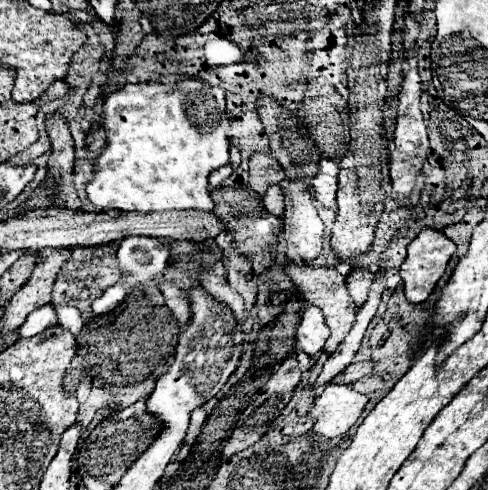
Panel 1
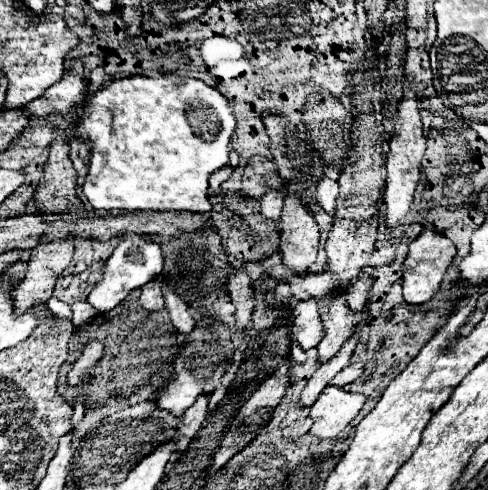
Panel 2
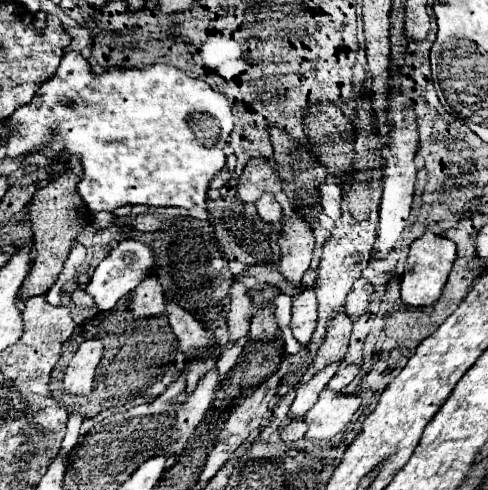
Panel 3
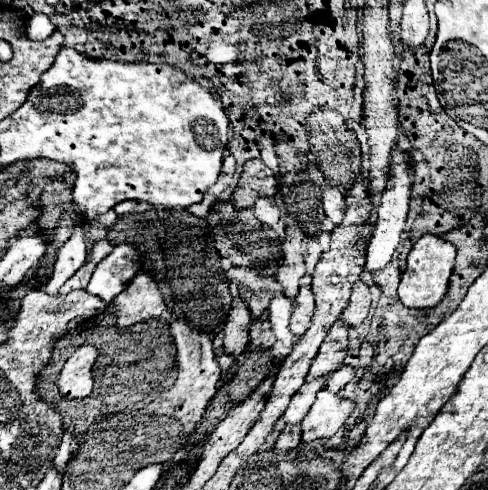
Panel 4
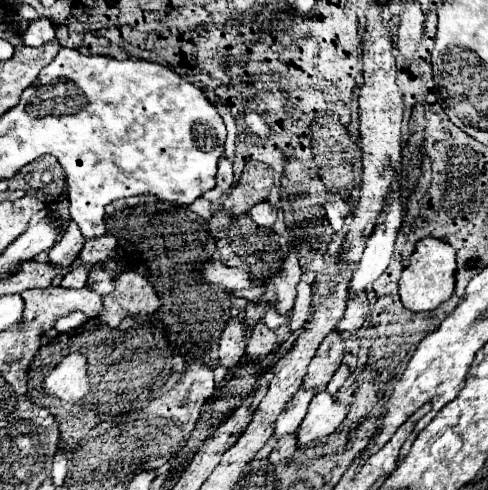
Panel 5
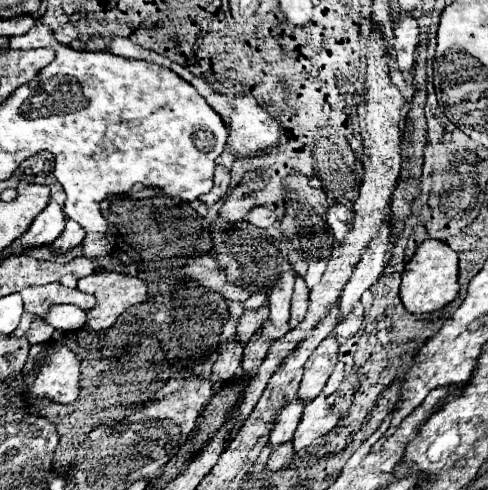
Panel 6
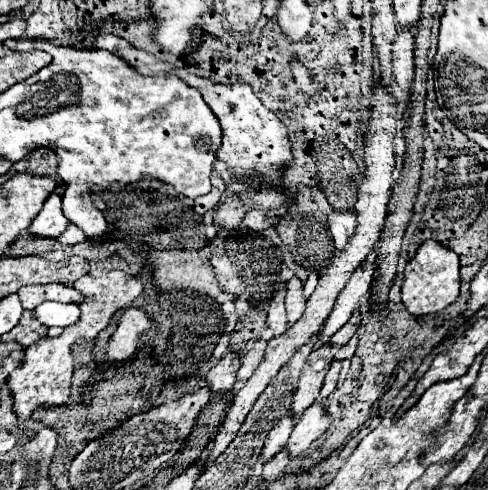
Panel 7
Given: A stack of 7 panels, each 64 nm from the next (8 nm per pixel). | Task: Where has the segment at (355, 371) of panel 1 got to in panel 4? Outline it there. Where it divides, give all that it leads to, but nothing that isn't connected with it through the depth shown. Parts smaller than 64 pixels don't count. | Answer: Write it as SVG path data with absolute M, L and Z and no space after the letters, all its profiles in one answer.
M344 364L344 366L340 366L340 368L330 376L326 388L328 388L330 392L340 392L352 378L354 378L354 370Z

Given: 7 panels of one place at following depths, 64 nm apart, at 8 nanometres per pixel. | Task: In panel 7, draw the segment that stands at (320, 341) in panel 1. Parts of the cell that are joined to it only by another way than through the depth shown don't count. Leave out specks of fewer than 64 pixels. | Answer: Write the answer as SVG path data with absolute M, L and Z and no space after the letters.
M294 276L286 282L286 312L288 312L288 324L294 324L302 312L304 312L304 306L306 306L306 300L304 300L304 294L302 294L302 282Z

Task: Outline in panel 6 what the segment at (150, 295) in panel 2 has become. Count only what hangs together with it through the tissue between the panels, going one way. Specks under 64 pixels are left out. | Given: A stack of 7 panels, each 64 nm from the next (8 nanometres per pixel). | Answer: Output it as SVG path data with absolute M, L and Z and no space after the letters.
M96 272L96 274L84 276L84 278L78 280L78 290L92 294L96 298L96 306L86 312L88 320L86 320L84 330L88 330L90 334L96 334L96 332L110 328L116 322L116 318L122 312L126 312L132 304L140 304L140 302L148 300L146 284L138 276L128 276L128 274L122 274L122 272Z

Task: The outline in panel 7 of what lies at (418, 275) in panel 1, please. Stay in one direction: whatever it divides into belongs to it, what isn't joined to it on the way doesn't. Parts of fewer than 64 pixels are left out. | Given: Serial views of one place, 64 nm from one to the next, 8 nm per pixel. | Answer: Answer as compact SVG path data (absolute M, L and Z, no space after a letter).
M426 240L420 244L416 256L406 264L402 280L402 302L412 316L436 314L448 308L460 292L460 264L456 252L442 246L436 240Z

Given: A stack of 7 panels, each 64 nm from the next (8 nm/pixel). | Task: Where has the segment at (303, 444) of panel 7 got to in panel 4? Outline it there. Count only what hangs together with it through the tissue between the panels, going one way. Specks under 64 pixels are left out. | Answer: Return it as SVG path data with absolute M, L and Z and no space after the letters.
M322 388L312 404L310 412L302 420L302 442L312 442L316 438L330 438L352 414L354 402L338 398L336 394Z

